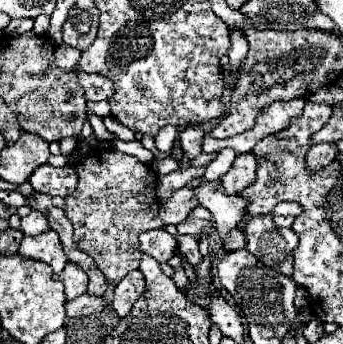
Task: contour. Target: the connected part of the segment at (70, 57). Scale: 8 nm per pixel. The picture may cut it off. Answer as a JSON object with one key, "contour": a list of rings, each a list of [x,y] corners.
{"contour":[[[61,43],[55,49],[55,65],[61,69],[75,69],[79,63],[79,57],[81,57],[81,51],[75,47],[69,47],[65,43]]]}

